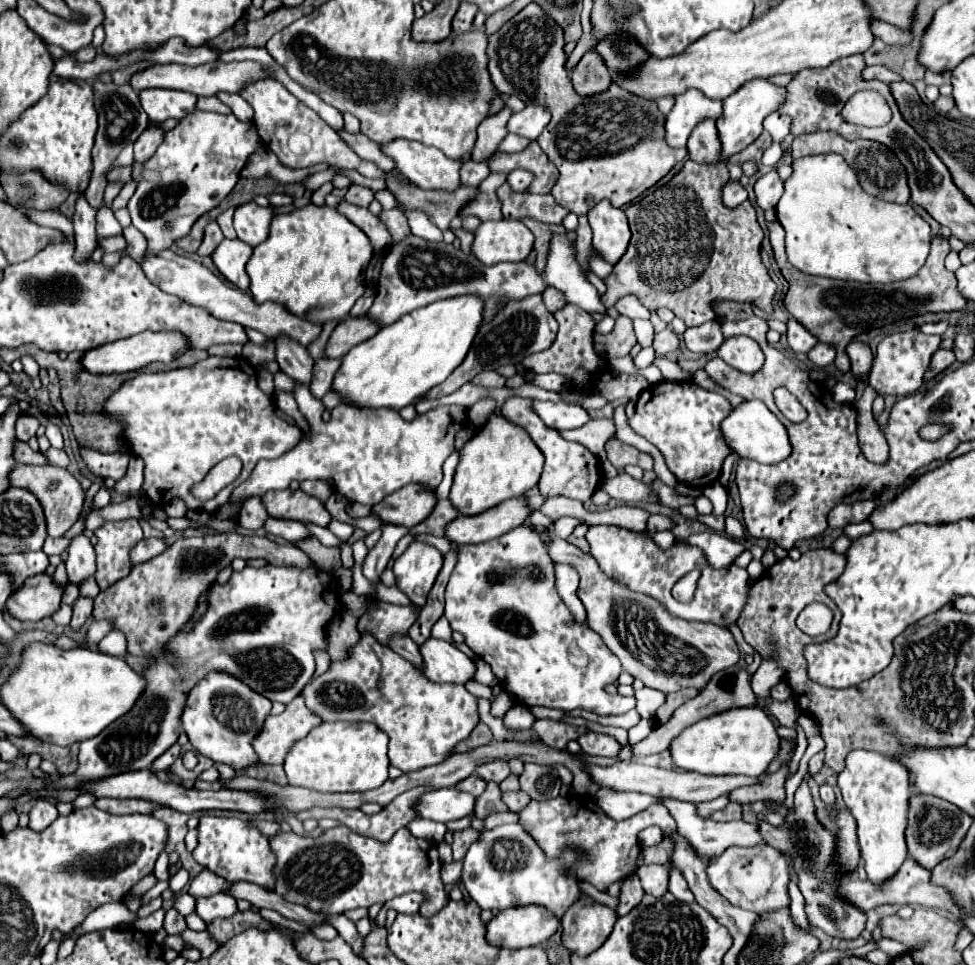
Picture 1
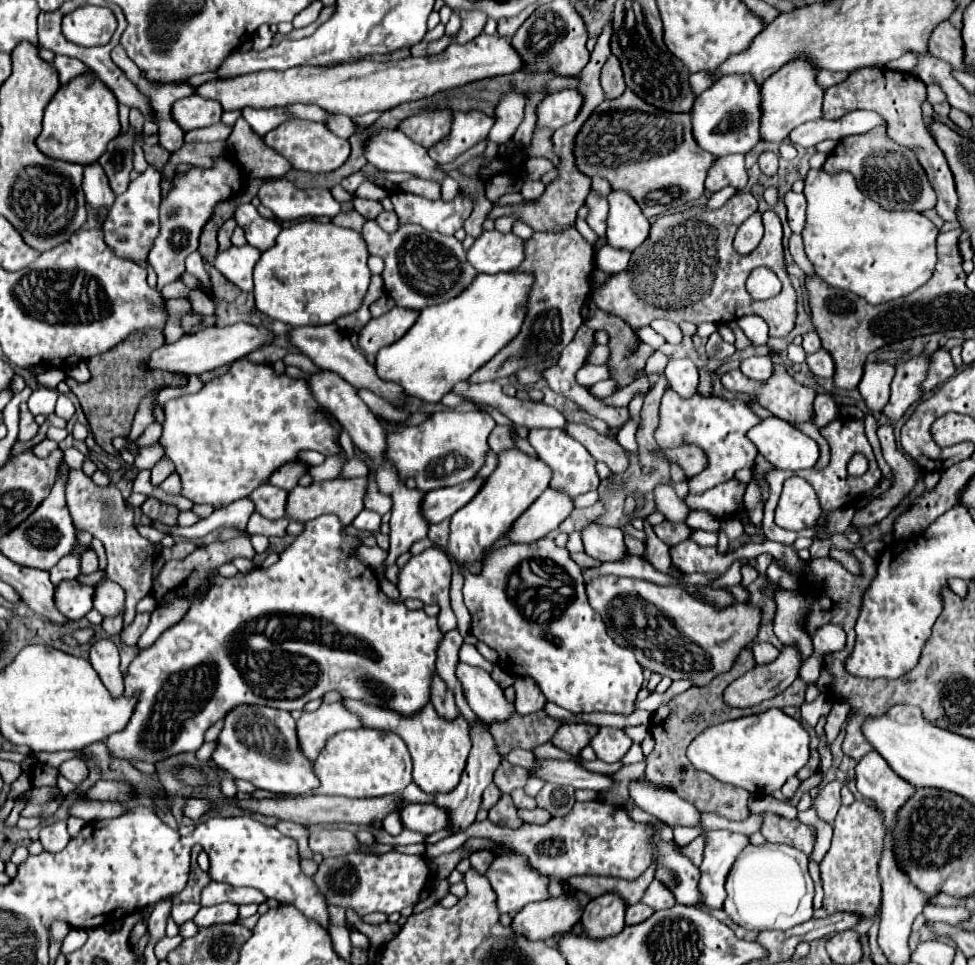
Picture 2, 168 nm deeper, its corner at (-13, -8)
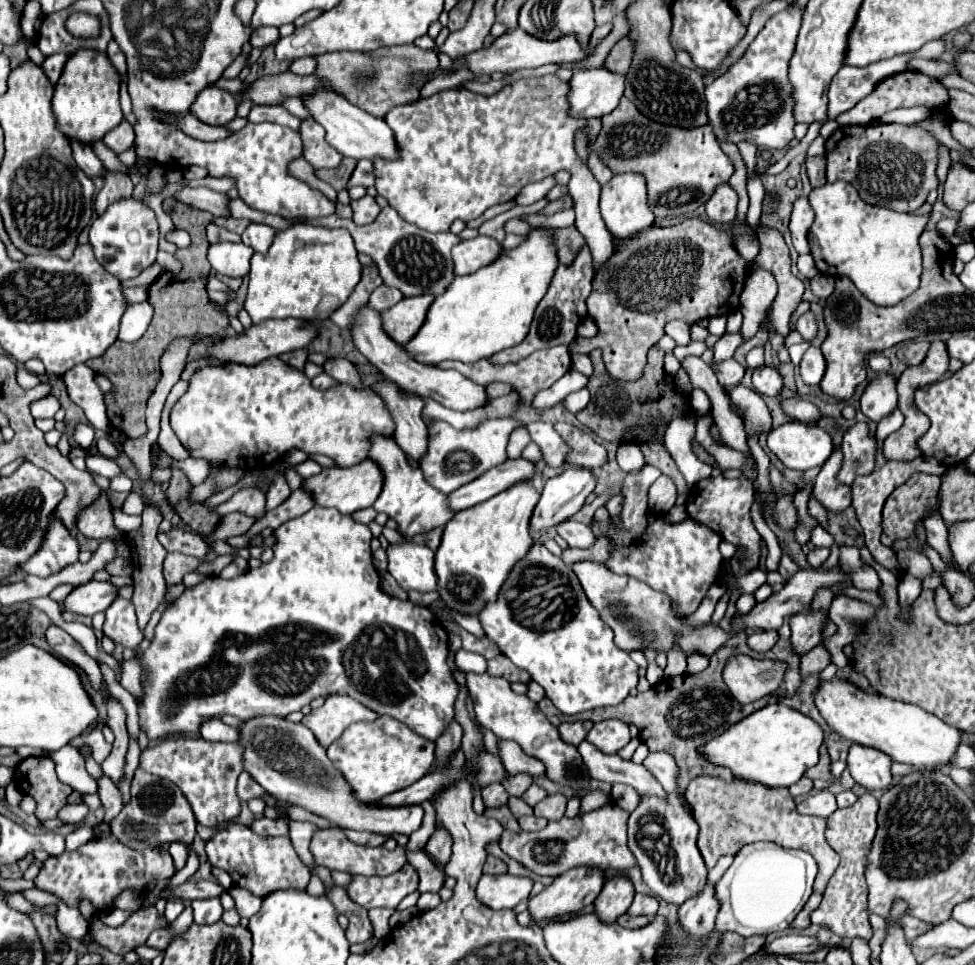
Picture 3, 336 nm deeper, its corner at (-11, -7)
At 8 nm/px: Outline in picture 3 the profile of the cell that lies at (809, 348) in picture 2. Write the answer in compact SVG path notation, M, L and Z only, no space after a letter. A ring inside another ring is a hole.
M812 310L806 312L806 314L802 314L802 316L798 318L798 322L796 322L796 330L806 338L806 342L810 342L810 340L816 336L818 324L816 324L816 316L814 316Z

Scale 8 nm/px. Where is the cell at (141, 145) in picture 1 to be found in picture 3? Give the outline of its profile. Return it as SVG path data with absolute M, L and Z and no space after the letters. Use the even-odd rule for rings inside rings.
M120 200L108 206L106 214L98 216L90 226L90 246L96 260L104 266L106 272L116 276L120 282L136 278L142 270L156 262L158 250L158 222L154 212L142 204L142 200Z

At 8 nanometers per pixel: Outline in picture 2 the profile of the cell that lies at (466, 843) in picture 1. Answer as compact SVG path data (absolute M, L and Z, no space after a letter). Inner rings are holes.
M484 849L484 851L474 851L474 853L470 855L470 863L472 863L472 867L474 867L478 873L484 873L484 871L486 871L490 859L494 859L494 853L492 853L492 851L486 851L486 849Z

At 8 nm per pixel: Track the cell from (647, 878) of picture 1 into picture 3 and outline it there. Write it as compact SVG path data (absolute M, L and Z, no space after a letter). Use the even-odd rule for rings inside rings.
M636 894L634 902L628 910L630 916L654 916L658 910L658 900L654 896L646 896L646 894Z

